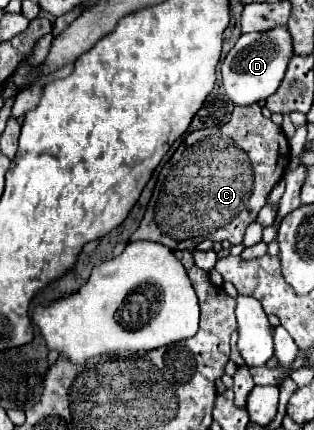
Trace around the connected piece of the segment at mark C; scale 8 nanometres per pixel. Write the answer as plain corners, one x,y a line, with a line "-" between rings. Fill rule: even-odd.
250,104
250,106
244,106
244,108
236,106
234,112
232,112
230,122
224,124
222,128
204,128
204,130
196,130
196,132
186,134
186,136
180,140
180,144
178,144
178,148
174,150
174,154
170,156
170,160
162,166
160,176
158,176
158,182
156,182
156,188
154,188
154,194
152,194
150,204
148,204
148,208
146,208
146,214
144,214
144,218
142,218
142,222
140,222
140,226
138,226
138,230
130,236
130,240
134,240
134,242
136,242
136,240
160,242
160,244
168,246
170,250
194,250
196,244
200,244
202,240
212,240
212,242
230,240
230,244
242,244
244,232
246,232
246,228
256,220
258,212
260,212
262,206
266,204
268,192
274,188
274,184
278,184
278,182
282,180
284,170
286,170
286,164
288,164
288,158
290,158
288,154
290,154
290,146
288,146
288,140
286,140
282,128
276,126
272,120
264,118
258,104

